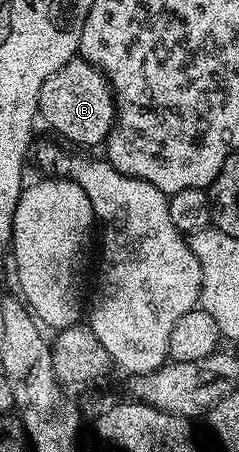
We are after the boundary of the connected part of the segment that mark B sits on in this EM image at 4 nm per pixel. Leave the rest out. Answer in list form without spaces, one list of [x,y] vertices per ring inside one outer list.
[[[76,56],[41,84],[38,117],[42,121],[44,118],[75,146],[102,147],[115,127],[115,96],[111,84],[96,66]]]

